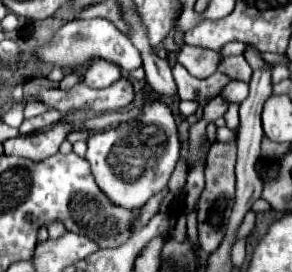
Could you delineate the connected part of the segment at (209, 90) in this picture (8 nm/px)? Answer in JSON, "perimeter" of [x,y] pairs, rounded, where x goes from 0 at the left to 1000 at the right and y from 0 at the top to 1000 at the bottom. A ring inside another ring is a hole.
{"perimeter":[[[599,221],[592,235],[592,287],[606,309],[606,346],[620,368],[675,368],[688,397],[750,346],[750,331],[784,301],[777,279],[757,272],[723,272],[702,294],[675,294],[640,272],[640,257]]]}

